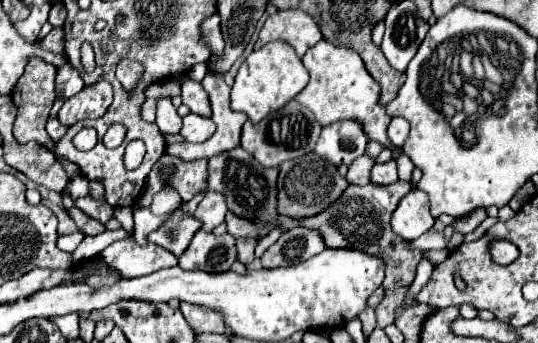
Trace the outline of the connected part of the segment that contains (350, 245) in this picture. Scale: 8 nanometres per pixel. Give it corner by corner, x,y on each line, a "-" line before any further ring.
397,181
391,185
377,185
377,183
367,183
363,187
359,185
349,185
349,189
339,197
339,201
335,205
331,205
331,209
325,209
323,213
319,213
317,217
307,217
307,219
291,219
285,215
279,215
279,219
271,225
281,225
283,231
291,229
293,225
305,225
311,229
319,229
325,245
327,247
345,247
345,249
361,249
365,253
373,253
379,257
385,257
387,269
385,269
385,283
381,289
377,289
377,293
373,293
369,297
369,307
377,307
387,289
393,287
401,287
401,285
411,285
415,279
415,269
417,263
423,255
427,255
431,259
433,265
439,265
441,261
445,261
445,257
449,255
449,251
441,249
441,251
421,251
421,249
411,249
409,243
399,237
397,233
393,233
391,229
391,213
395,211
397,203
411,191
411,183
409,181

